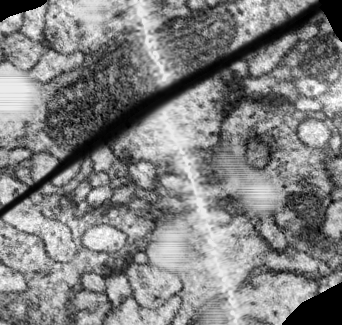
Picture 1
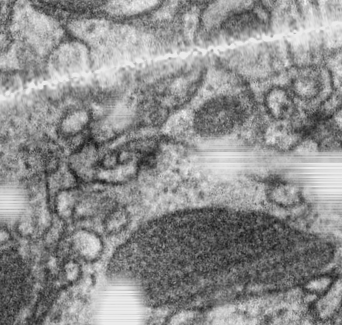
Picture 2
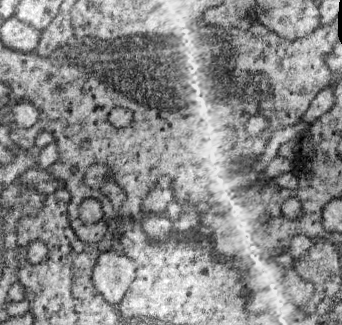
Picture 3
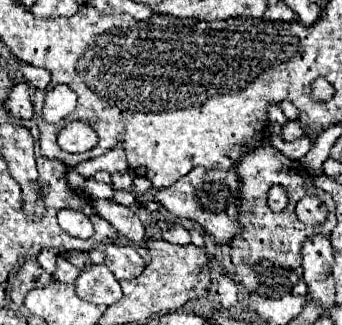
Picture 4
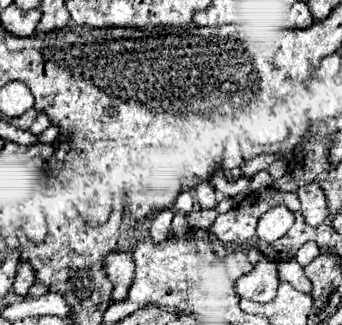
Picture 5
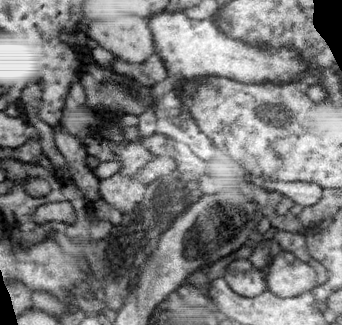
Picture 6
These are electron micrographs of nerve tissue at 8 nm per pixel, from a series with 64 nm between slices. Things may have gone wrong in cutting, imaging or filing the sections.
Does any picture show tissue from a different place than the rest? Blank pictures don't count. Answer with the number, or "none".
6

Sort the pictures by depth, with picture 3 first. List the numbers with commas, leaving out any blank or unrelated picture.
3, 5, 1, 4, 2

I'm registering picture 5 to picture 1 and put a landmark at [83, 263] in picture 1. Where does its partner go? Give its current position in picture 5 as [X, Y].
[304, 233]

